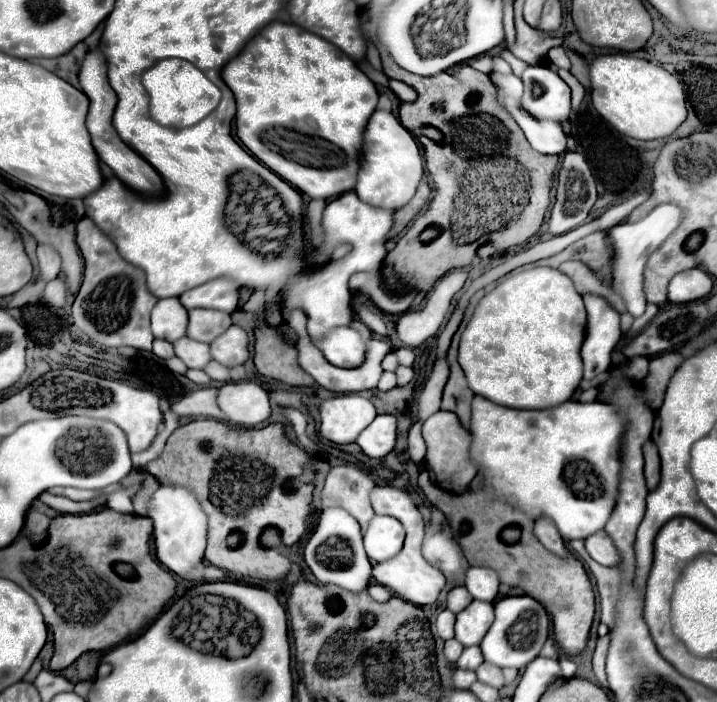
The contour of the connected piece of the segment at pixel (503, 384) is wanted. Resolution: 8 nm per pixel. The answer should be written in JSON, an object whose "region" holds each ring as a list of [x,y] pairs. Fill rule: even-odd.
{"region":[[[531,268],[515,276],[507,276],[491,292],[487,292],[461,334],[457,362],[465,370],[467,386],[473,394],[507,408],[553,408],[567,402],[583,378],[583,362],[579,348],[585,336],[585,306],[575,292],[573,282],[553,268]]]}

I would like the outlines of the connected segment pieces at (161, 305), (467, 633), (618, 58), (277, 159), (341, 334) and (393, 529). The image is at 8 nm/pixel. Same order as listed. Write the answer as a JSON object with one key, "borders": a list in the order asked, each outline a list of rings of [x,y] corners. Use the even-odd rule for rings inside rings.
{"borders":[[[[163,298],[151,310],[151,330],[155,338],[175,342],[185,336],[187,330],[187,310],[177,298]]],[[[473,600],[469,608],[457,614],[455,638],[463,646],[475,646],[487,634],[491,624],[493,624],[493,604]]],[[[625,52],[603,54],[591,62],[593,108],[617,132],[637,140],[657,140],[671,136],[687,116],[681,82],[659,64],[627,56]]],[[[275,20],[265,30],[259,30],[237,58],[223,66],[221,78],[235,94],[237,136],[261,164],[309,198],[331,198],[355,188],[357,174],[349,170],[333,174],[329,168],[317,170],[295,164],[271,152],[259,138],[259,128],[265,126],[283,126],[307,136],[319,136],[347,152],[353,168],[357,168],[363,132],[377,106],[377,90],[347,54],[313,32]],[[265,90],[269,90],[269,98],[261,98]]],[[[341,326],[337,330],[329,330],[319,340],[311,340],[313,346],[321,350],[327,362],[339,368],[357,368],[365,358],[365,344],[359,332]]],[[[375,516],[371,518],[365,534],[365,550],[371,562],[385,562],[393,558],[405,540],[405,530],[399,520],[391,516]]]]}

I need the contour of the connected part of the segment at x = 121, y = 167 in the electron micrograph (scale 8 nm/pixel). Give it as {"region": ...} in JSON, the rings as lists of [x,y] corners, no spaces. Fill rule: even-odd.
{"region":[[[93,50],[87,54],[81,72],[79,72],[79,82],[81,82],[81,90],[87,94],[89,98],[89,114],[87,114],[87,130],[91,134],[91,142],[93,148],[97,152],[97,156],[113,170],[113,174],[125,184],[129,186],[129,190],[137,192],[137,194],[153,194],[153,196],[161,196],[165,194],[165,184],[163,178],[159,176],[157,170],[153,170],[153,166],[149,166],[147,160],[139,158],[115,132],[111,118],[115,112],[115,104],[117,104],[117,96],[113,92],[113,88],[107,82],[107,64],[105,58],[101,54],[101,50]]]}

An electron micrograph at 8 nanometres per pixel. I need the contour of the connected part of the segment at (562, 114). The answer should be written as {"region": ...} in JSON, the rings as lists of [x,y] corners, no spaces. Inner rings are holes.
{"region":[[[529,66],[523,76],[525,84],[521,106],[535,118],[565,122],[571,114],[571,90],[557,72],[547,66]]]}

